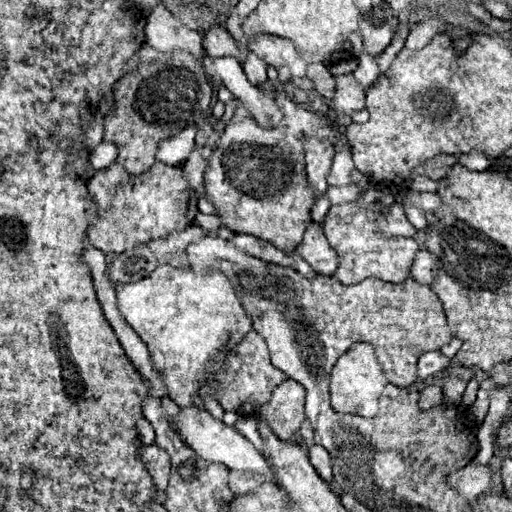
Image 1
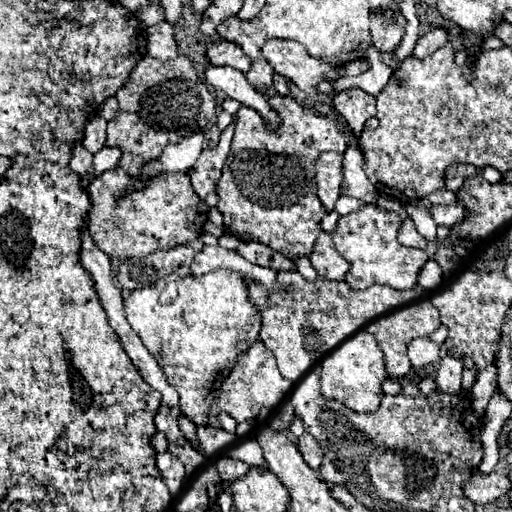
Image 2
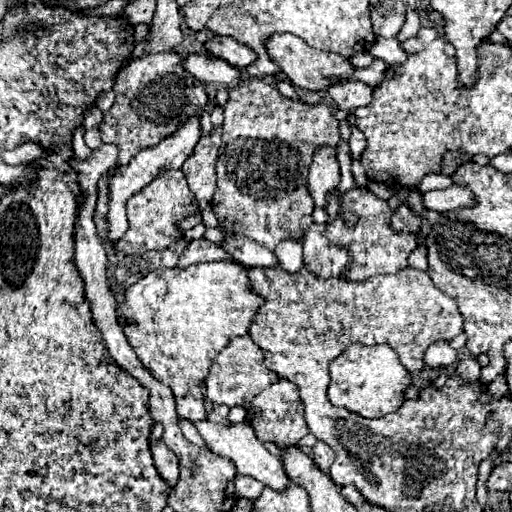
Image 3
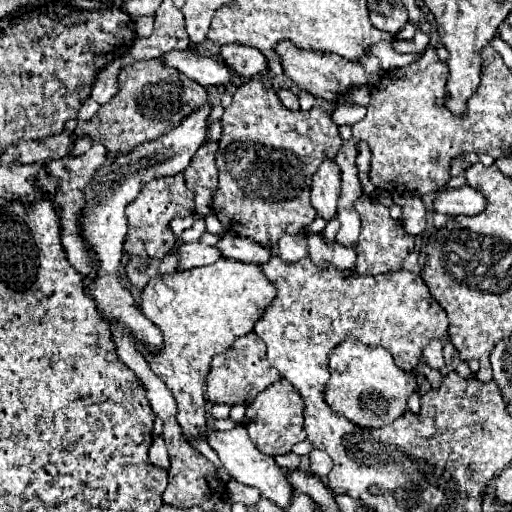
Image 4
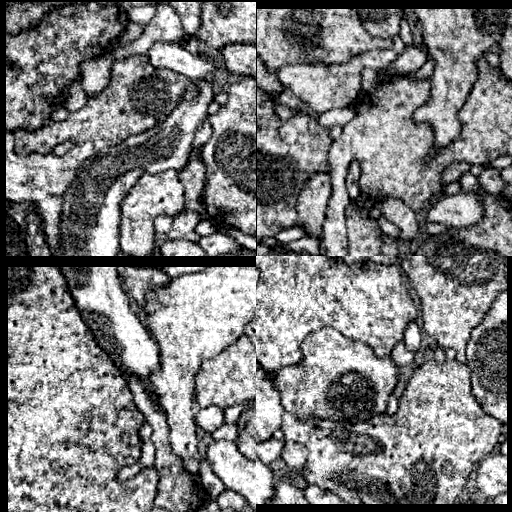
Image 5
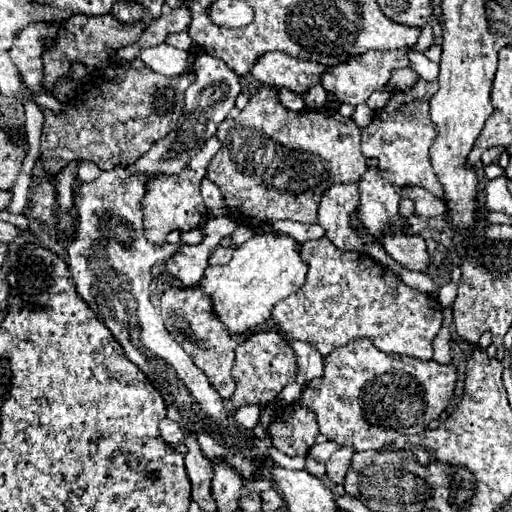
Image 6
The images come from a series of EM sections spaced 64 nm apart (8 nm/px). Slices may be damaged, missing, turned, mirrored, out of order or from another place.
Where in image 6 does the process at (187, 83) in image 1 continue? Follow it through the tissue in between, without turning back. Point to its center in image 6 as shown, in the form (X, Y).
(126, 108)

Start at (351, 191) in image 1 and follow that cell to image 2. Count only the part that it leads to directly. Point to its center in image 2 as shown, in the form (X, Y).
(346, 205)

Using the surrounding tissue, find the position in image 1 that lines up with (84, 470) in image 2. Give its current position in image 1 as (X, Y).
(72, 458)

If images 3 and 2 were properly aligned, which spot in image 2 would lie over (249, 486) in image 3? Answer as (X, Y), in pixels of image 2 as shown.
(230, 475)

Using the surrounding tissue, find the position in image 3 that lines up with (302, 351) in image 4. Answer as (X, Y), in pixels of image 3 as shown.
(300, 357)

